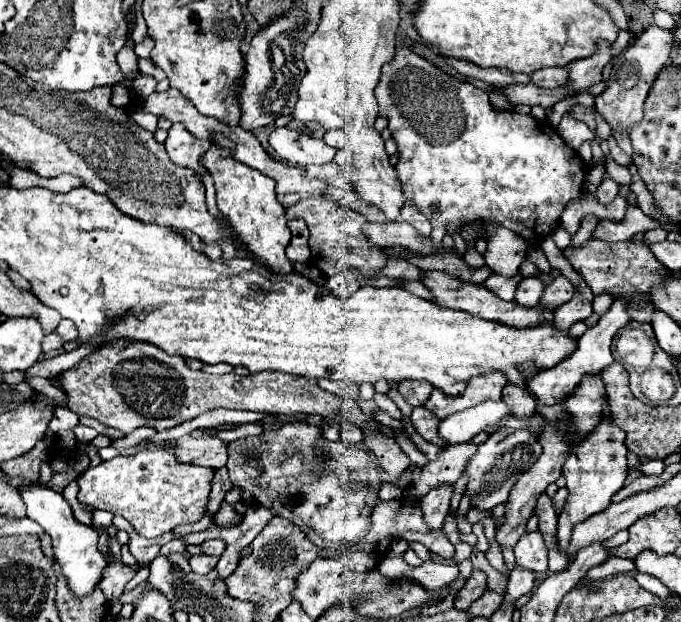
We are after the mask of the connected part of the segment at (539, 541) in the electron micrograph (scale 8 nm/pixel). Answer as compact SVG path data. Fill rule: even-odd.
M527 532L517 544L515 544L515 558L517 564L523 568L545 572L547 570L547 548L539 532Z

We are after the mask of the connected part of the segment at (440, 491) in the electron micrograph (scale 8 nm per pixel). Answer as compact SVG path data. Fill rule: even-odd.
M441 484L427 492L427 496L421 498L421 508L425 522L433 528L439 530L443 526L445 516L449 514L449 502L453 496L453 484Z

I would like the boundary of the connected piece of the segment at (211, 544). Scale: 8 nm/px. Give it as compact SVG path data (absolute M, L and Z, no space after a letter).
M205 540L199 544L199 548L207 556L221 556L225 550L225 542L223 540Z

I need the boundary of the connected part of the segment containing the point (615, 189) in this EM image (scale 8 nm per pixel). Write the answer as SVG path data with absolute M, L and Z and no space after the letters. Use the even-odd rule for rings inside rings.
M605 178L603 182L601 182L601 186L597 188L597 192L595 192L595 198L601 202L601 204L611 204L617 196L619 196L619 184L613 180L613 178Z

